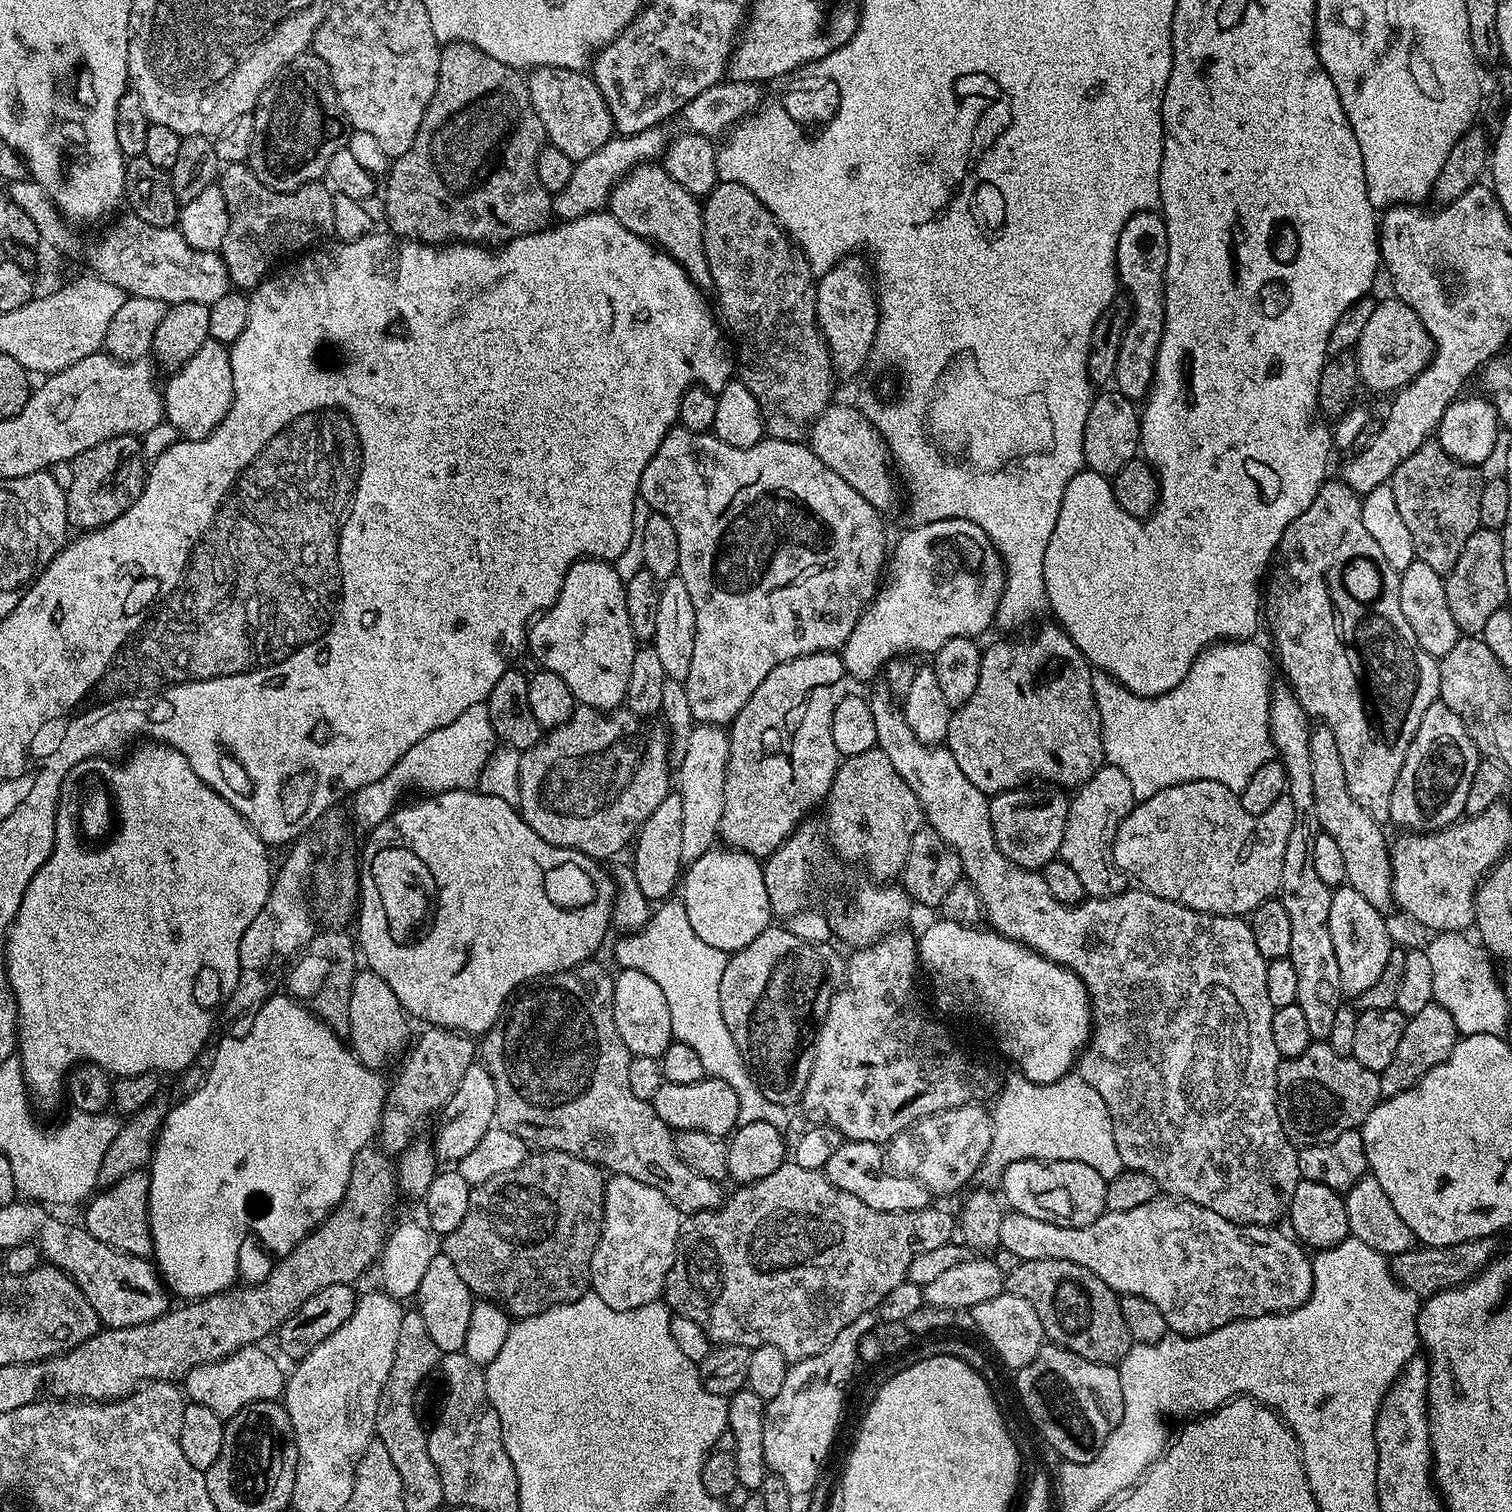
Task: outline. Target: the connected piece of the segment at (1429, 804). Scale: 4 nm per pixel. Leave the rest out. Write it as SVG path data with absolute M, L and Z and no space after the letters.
M1439 702L1432 704L1422 722L1418 722L1418 734L1406 750L1398 782L1390 802L1391 823L1404 826L1451 826L1465 815L1466 794L1470 782L1474 782L1474 770L1481 754L1474 746L1462 718L1450 710L1450 706Z

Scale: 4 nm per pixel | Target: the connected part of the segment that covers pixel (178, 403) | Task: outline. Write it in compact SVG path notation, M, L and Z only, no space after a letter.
M217 340L202 342L198 354L181 368L175 369L162 388L164 414L167 423L174 426L177 437L186 440L204 440L226 418L234 398L234 374L230 370L230 351Z

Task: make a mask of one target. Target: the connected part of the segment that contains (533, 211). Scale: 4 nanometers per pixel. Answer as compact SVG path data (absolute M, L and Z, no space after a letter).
M453 42L445 44L440 49L440 65L438 66L438 86L434 90L434 98L430 98L430 106L426 106L426 114L422 114L422 126L418 126L418 134L414 138L414 146L406 150L406 154L395 157L390 164L390 175L387 177L388 185L383 185L384 216L388 219L387 227L395 235L403 236L410 240L419 240L421 244L434 244L443 246L449 242L467 242L481 246L499 246L508 241L525 236L531 232L540 232L549 227L553 219L552 211L553 193L547 192L538 182L538 154L546 147L544 127L534 114L534 106L530 102L530 94L525 77L517 69L498 62L498 58L490 58L482 50L469 44Z

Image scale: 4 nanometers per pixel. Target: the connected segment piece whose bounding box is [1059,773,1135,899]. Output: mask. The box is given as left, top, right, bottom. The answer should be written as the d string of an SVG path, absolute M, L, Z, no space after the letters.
M1099 773L1090 777L1075 791L1068 807L1066 830L1063 832L1062 846L1059 857L1077 871L1078 878L1082 881L1085 895L1091 899L1098 897L1116 896L1125 889L1125 875L1114 866L1108 868L1090 868L1084 865L1084 859L1090 860L1107 857L1112 841L1116 837L1118 825L1129 816L1135 808L1133 801L1127 802L1120 791L1119 781L1101 778Z

